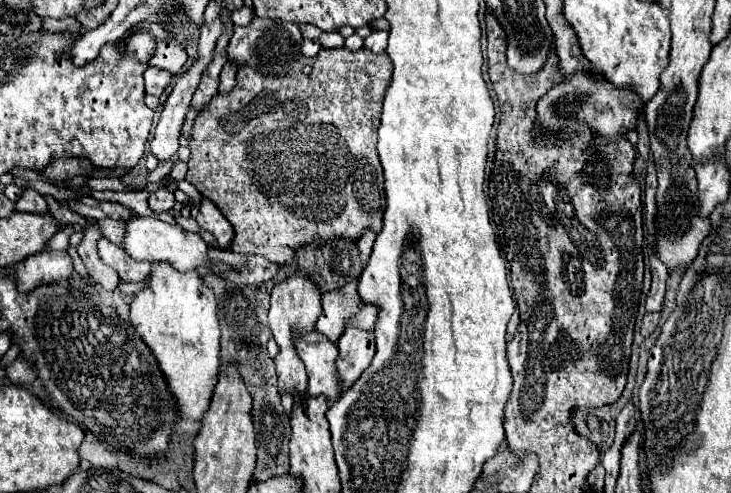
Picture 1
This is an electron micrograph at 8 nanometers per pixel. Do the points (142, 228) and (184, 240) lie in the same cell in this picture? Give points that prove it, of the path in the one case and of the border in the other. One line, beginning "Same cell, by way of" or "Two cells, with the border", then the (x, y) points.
Same cell, by way of (163, 230)

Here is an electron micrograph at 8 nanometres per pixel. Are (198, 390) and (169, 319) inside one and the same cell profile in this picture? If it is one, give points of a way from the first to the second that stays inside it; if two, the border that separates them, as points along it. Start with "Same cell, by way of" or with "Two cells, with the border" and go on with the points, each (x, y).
Same cell, by way of (181, 359), (178, 340)

